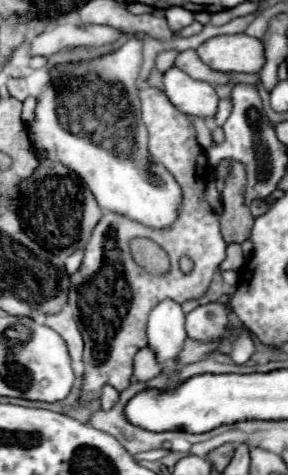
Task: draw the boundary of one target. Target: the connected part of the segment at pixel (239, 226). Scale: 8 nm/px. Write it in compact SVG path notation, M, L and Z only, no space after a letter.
M231 160L229 174L225 176L225 188L221 192L223 214L221 214L221 232L225 242L245 242L253 228L253 216L241 198L245 194L247 172L239 160Z

